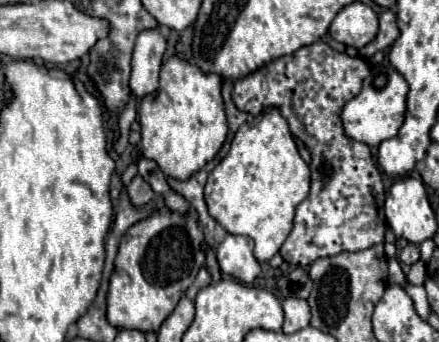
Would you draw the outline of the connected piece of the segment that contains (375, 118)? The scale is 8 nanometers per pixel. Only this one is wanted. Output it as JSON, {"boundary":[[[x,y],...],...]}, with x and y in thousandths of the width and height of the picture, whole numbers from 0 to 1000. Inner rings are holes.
{"boundary":[[[891,190],[850,196],[845,202],[845,219],[827,237],[822,272],[813,284],[804,284],[786,307],[786,319],[777,330],[777,354],[781,354],[781,371],[786,371],[786,395],[800,401],[800,406],[809,406],[809,412],[836,418],[845,430],[863,424],[877,406],[900,401],[909,389],[913,365],[918,365],[918,348],[923,348],[927,266],[932,266],[927,237]]]}

